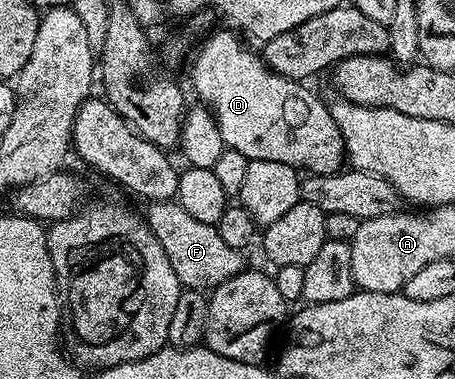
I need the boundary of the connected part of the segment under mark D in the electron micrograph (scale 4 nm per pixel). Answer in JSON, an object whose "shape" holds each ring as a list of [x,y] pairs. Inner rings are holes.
{"shape":[[[217,31],[197,51],[193,59],[193,91],[200,102],[213,112],[221,139],[226,147],[243,153],[243,157],[255,161],[283,161],[283,165],[296,167],[298,172],[310,175],[336,175],[346,162],[345,143],[339,133],[339,125],[331,117],[326,100],[308,91],[304,82],[288,79],[275,73],[257,55],[241,43],[229,31]]]}

